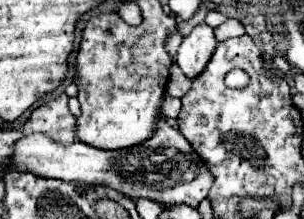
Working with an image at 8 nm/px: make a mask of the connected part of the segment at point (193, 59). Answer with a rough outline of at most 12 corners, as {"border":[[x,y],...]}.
{"border":[[203,23],[183,39],[177,65],[189,79],[207,67],[217,39]]}

